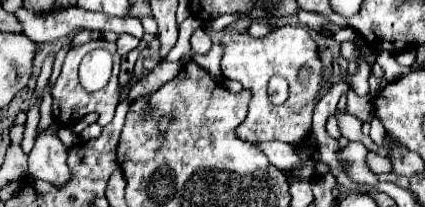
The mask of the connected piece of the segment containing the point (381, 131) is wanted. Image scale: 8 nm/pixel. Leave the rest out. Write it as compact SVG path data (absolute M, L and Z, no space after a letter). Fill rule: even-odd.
M377 118L371 120L371 134L369 136L377 146L385 146L385 128L383 128L381 120L377 120Z

